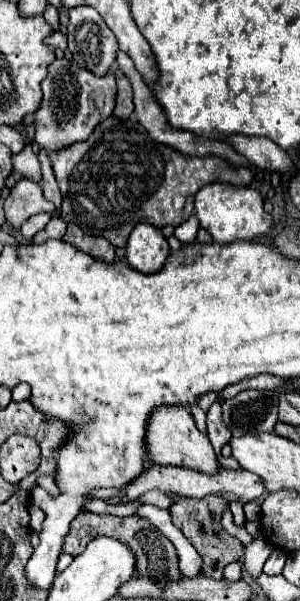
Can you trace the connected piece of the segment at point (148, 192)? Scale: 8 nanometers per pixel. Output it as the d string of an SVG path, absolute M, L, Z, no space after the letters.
M108 117L88 141L50 153L50 161L64 199L64 221L78 225L90 235L102 235L114 247L126 245L130 231L136 227L132 221L144 221L158 229L184 223L194 213L194 195L208 183L244 187L254 181L254 173L248 167L236 171L218 157L188 157L156 143L134 117L128 121Z

